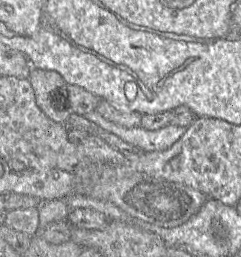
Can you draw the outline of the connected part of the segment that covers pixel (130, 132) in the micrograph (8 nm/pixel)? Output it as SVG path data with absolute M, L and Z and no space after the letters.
M96 110L85 114L84 117L143 152L163 151L170 148L188 128L171 124L157 130L146 130L140 126L126 128L106 120Z

